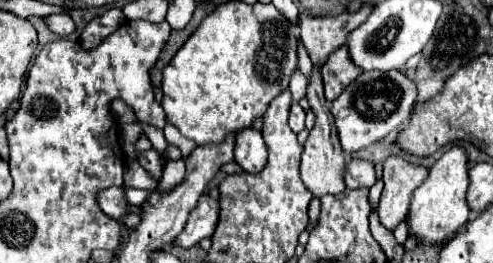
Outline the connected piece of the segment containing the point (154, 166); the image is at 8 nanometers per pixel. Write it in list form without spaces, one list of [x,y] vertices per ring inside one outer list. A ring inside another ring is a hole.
[[[149,150],[149,152],[141,152],[139,154],[139,164],[145,168],[145,172],[153,178],[153,180],[161,180],[161,172],[163,172],[163,164],[157,152]]]

